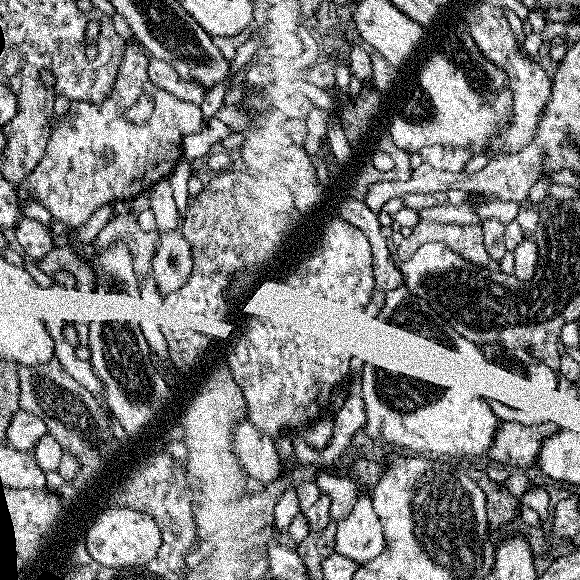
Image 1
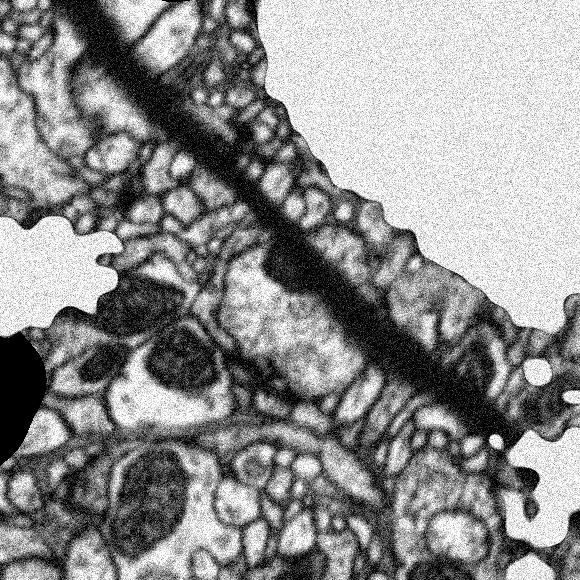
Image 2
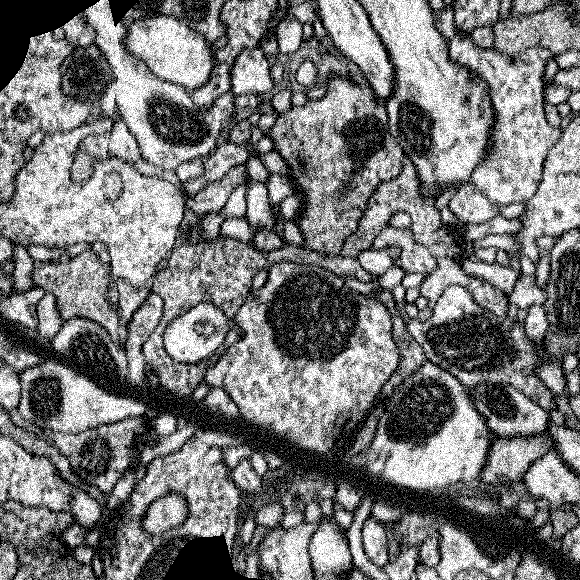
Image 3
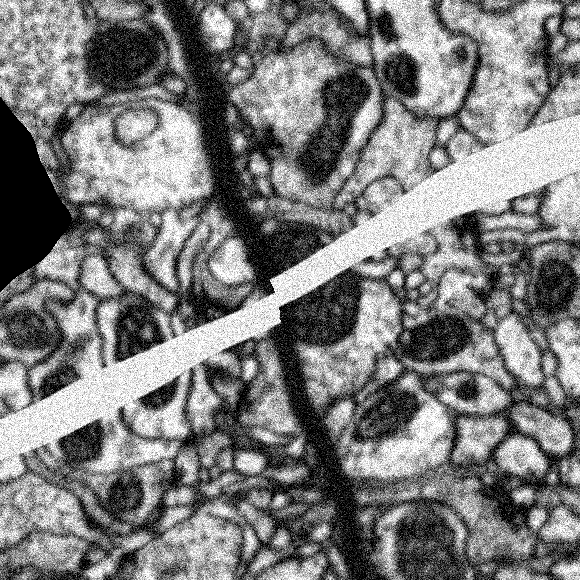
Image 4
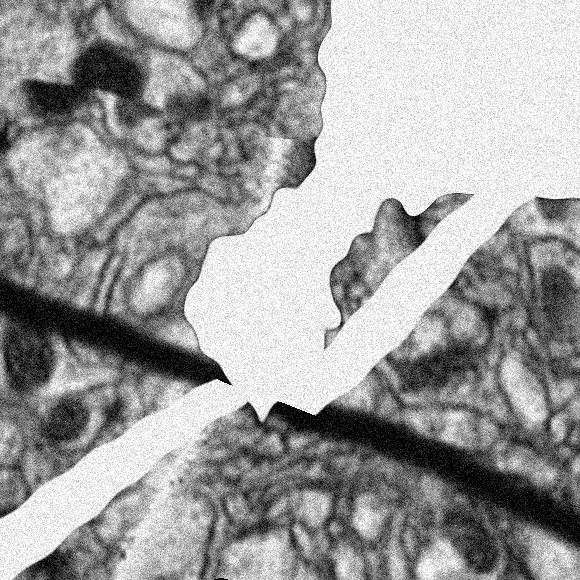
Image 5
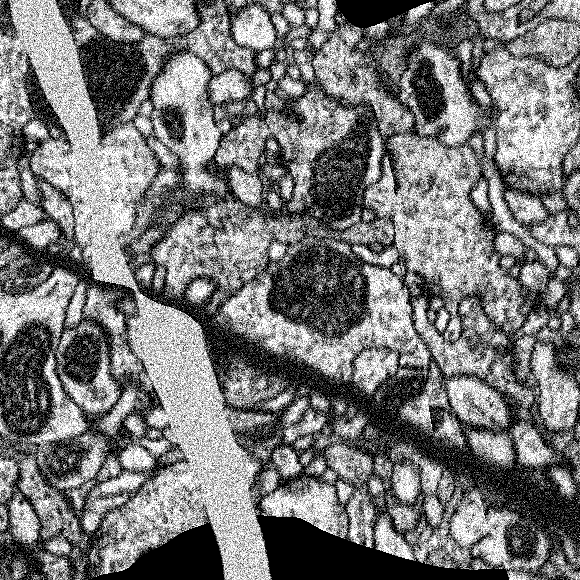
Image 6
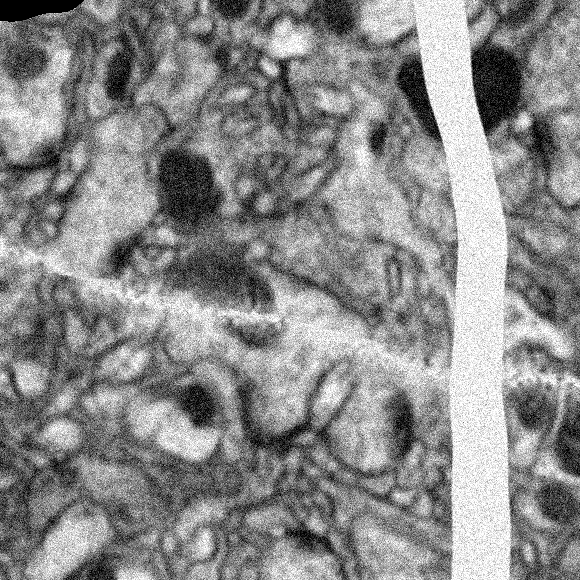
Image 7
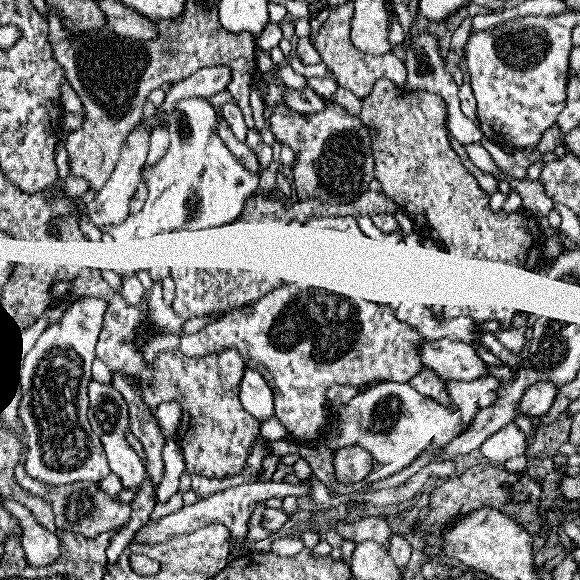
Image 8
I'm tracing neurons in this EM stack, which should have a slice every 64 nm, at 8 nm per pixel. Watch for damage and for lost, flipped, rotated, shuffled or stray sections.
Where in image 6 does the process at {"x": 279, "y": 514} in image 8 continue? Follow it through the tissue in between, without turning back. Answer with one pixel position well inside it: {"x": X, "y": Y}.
{"x": 284, "y": 459}

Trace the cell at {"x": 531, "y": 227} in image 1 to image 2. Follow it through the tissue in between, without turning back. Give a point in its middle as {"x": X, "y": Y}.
{"x": 83, "y": 224}

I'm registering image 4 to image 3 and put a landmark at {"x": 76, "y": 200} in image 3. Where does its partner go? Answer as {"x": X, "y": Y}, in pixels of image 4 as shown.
{"x": 123, "y": 164}

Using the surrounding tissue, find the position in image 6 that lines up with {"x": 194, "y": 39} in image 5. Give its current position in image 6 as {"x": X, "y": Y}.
{"x": 200, "y": 25}

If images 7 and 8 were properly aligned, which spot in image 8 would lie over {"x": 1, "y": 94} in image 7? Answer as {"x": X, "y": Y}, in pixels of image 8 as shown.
{"x": 541, "y": 81}

